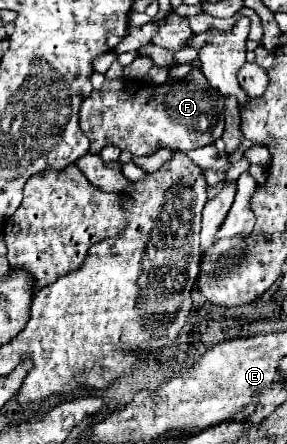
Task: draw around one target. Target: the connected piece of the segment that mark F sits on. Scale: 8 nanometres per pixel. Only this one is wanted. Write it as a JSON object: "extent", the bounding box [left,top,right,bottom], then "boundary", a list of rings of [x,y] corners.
{"extent":[79,71,225,155],"boundary":[[[191,71],[181,81],[167,81],[153,95],[147,87],[101,89],[81,103],[79,111],[81,131],[91,141],[91,153],[99,153],[105,145],[117,145],[133,155],[153,155],[159,149],[197,149],[213,145],[225,127],[223,99],[207,83],[201,71]]]}

